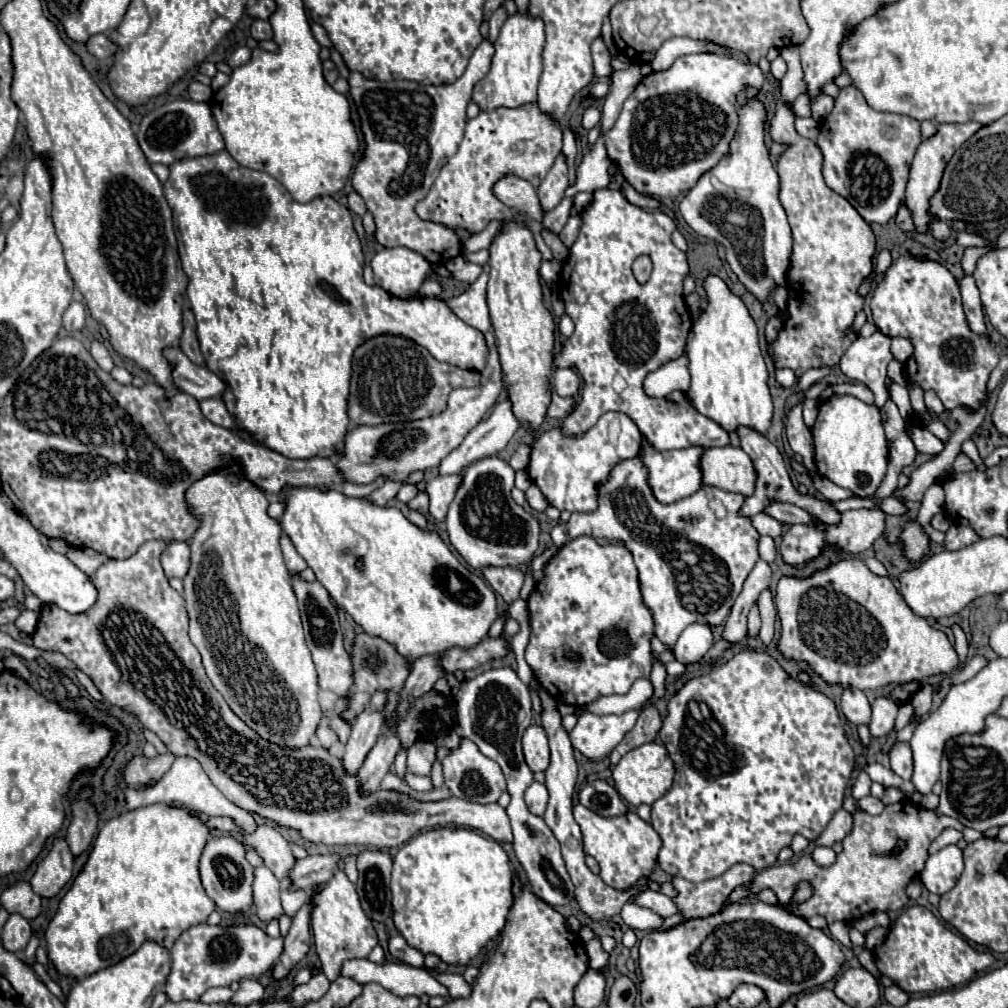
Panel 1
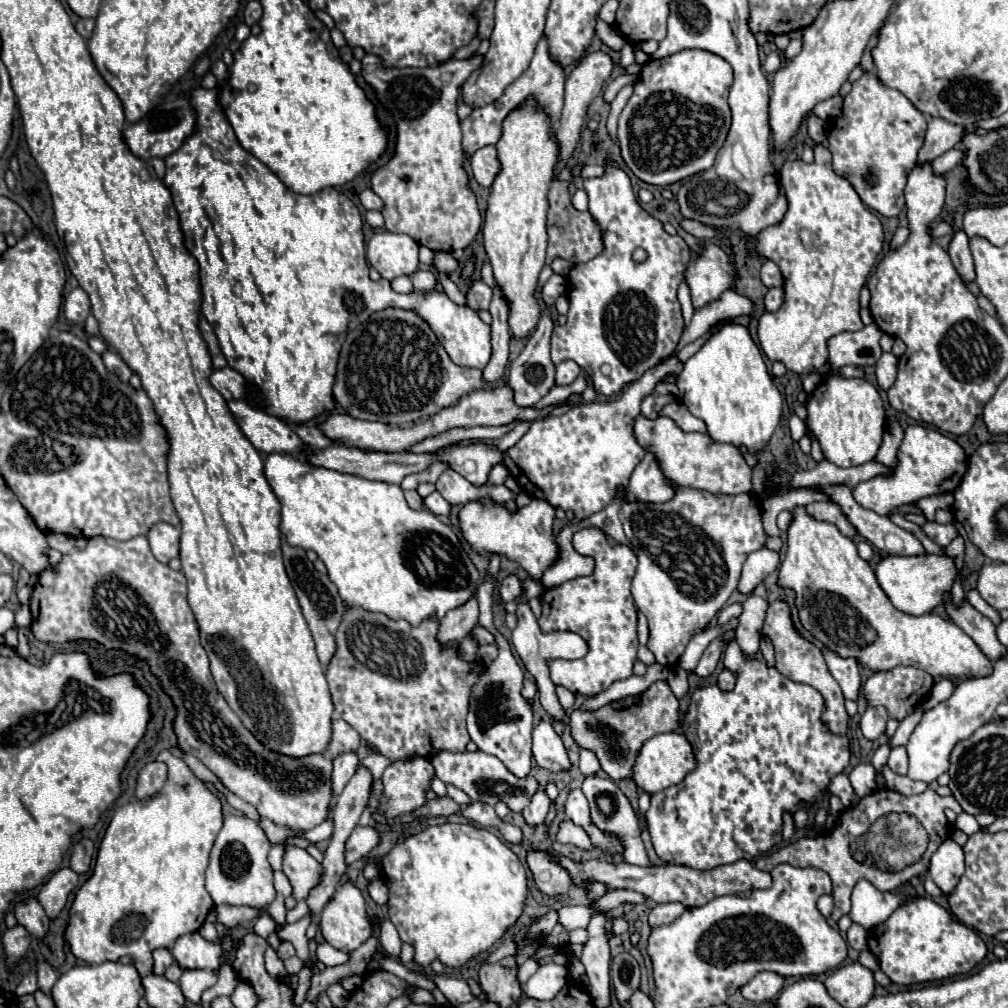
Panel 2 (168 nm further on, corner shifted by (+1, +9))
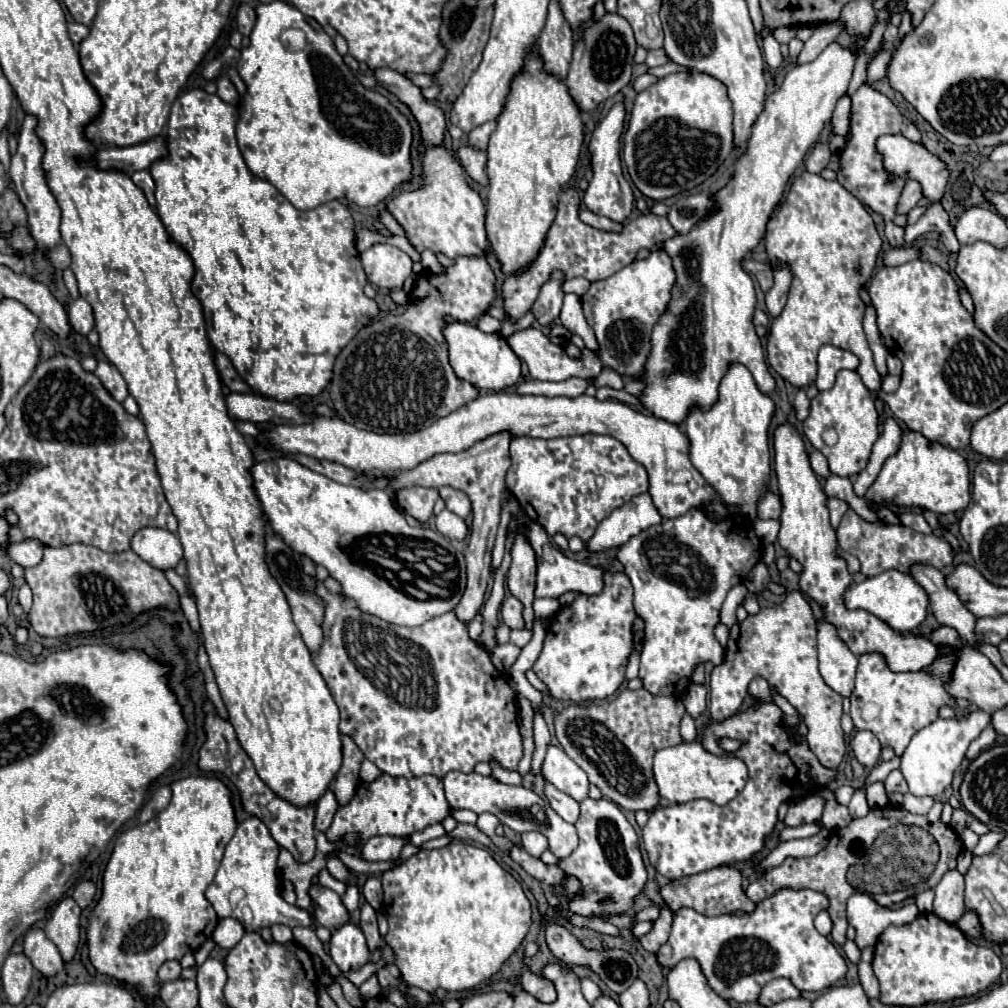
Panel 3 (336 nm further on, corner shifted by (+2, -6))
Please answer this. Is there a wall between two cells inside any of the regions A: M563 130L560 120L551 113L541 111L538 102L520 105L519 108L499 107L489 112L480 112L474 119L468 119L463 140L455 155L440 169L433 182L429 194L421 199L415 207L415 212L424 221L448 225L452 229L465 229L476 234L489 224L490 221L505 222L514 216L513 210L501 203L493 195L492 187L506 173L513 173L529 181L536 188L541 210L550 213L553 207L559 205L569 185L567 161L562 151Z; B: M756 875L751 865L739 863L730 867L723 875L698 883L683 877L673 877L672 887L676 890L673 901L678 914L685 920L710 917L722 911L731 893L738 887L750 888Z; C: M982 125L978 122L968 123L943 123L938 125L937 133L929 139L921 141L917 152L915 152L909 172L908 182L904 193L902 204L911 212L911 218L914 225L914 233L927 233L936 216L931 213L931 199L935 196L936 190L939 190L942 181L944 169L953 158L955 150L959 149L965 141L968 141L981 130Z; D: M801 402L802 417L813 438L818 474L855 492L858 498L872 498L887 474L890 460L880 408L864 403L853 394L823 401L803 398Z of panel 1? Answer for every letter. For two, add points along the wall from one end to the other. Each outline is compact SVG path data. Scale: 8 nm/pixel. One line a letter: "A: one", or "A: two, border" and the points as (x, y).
A: two, border (560, 151), (546, 175), (536, 187)
B: one
C: one
D: two, border (819, 401), (814, 422), (809, 427)

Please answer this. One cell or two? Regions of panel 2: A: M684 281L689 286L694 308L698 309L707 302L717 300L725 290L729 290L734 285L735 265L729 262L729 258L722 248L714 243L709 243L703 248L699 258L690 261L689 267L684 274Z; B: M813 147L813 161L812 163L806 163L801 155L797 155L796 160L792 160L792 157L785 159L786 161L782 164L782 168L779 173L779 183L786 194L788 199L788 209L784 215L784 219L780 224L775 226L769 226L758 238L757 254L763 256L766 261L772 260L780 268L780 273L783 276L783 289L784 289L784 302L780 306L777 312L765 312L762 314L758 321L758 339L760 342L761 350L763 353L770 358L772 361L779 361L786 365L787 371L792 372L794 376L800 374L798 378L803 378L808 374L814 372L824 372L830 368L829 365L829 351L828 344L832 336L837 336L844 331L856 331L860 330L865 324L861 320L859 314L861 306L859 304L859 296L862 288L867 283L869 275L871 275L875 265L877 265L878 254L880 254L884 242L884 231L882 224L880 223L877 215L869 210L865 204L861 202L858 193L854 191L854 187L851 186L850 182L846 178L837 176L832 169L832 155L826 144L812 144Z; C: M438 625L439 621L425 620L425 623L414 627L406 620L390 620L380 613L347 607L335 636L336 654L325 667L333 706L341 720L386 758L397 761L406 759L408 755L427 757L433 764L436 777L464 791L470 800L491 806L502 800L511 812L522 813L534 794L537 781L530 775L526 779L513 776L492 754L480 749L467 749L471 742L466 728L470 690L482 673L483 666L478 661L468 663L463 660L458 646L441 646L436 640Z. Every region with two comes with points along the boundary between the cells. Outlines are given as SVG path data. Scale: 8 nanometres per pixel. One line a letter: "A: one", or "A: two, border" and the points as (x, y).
A: one
B: one
C: two, border (466, 749), (438, 751), (429, 759)

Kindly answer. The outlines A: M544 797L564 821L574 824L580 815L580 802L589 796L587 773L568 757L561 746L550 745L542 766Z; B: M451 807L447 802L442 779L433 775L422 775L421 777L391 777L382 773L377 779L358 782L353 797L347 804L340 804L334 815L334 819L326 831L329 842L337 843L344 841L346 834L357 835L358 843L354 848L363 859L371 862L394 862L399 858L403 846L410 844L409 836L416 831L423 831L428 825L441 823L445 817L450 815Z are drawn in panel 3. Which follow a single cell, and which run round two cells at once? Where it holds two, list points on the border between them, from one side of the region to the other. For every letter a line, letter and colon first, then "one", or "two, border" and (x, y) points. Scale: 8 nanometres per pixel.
A: two, border (545, 780), (549, 780), (560, 790), (579, 802)
B: two, border (408, 836), (375, 835), (370, 837), (361, 846), (359, 852)

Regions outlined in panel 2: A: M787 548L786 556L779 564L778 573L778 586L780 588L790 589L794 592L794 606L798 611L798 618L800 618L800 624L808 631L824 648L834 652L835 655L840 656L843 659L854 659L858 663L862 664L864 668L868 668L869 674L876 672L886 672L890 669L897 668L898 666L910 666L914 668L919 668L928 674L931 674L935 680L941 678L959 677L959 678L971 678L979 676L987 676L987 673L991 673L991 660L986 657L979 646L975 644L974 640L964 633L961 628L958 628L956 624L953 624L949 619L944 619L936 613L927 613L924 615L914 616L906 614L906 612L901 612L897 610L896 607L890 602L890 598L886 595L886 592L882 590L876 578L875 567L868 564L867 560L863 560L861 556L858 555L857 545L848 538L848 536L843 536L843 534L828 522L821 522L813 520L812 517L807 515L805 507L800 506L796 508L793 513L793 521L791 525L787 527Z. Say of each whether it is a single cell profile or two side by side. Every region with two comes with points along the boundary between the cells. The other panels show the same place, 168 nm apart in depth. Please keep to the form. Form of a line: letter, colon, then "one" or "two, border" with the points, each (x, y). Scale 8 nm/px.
A: one

